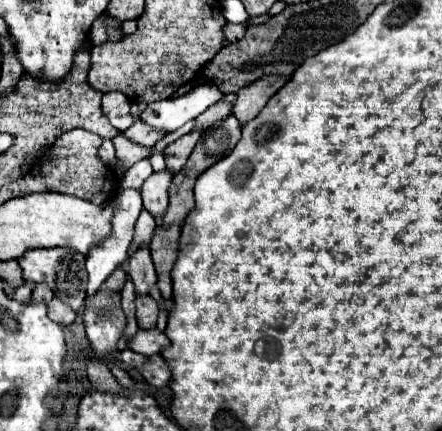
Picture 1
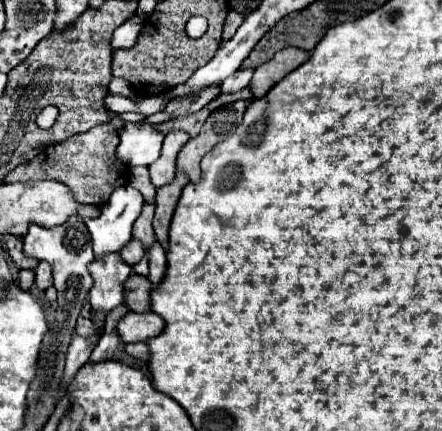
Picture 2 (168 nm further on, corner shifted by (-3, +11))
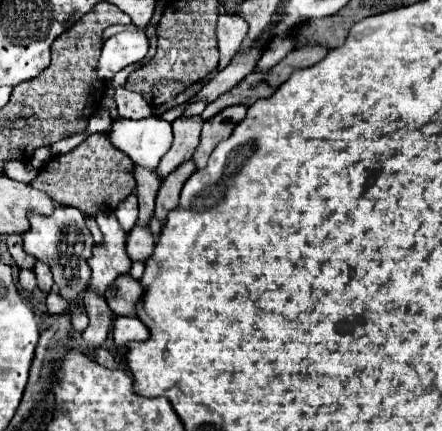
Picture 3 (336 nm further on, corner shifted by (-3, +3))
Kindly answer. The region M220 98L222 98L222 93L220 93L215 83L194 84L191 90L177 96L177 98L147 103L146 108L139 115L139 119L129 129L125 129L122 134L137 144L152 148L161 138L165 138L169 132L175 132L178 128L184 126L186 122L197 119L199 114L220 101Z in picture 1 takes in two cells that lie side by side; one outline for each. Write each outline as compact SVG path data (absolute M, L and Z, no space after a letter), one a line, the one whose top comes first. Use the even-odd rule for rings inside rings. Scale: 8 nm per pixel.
M215 83L194 84L191 90L177 98L147 103L139 119L152 128L175 132L186 122L197 119L220 98L222 93Z
M138 119L129 129L125 129L122 134L127 136L129 140L135 141L137 144L152 148L161 138L165 138L168 132L152 128L146 122Z

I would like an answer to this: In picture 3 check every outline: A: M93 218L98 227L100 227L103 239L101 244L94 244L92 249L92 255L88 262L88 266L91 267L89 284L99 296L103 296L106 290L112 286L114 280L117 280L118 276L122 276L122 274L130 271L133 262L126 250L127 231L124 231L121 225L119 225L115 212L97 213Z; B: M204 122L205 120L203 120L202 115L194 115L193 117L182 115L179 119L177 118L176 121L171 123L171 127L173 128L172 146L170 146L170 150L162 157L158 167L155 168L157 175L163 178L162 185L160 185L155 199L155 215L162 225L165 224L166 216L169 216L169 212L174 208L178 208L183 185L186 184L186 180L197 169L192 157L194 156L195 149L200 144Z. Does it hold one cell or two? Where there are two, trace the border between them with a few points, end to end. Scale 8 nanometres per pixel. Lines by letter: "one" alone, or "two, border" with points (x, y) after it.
A: one
B: two, border (191, 159), (183, 161), (163, 178)

